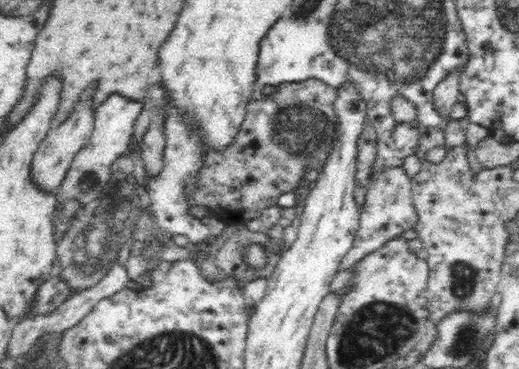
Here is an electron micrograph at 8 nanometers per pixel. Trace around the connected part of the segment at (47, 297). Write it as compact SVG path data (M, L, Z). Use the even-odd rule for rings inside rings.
M50 275L38 285L33 301L29 304L24 315L28 319L32 319L34 316L52 314L56 308L60 308L74 293L75 288L68 283L68 280L64 280L62 275Z

